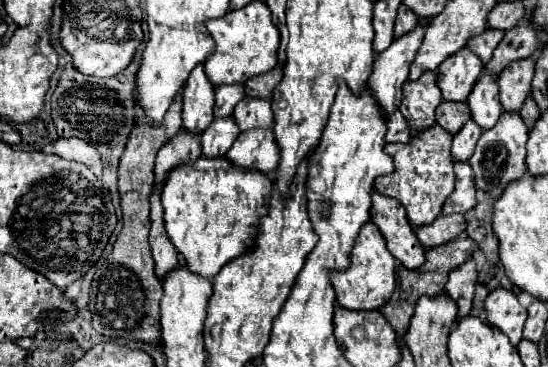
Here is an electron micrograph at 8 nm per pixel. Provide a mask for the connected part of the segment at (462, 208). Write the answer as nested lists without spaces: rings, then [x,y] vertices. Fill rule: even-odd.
[[[455,163],[455,191],[443,205],[443,215],[467,213],[475,205],[477,199],[475,199],[475,183],[471,167],[467,163]]]

